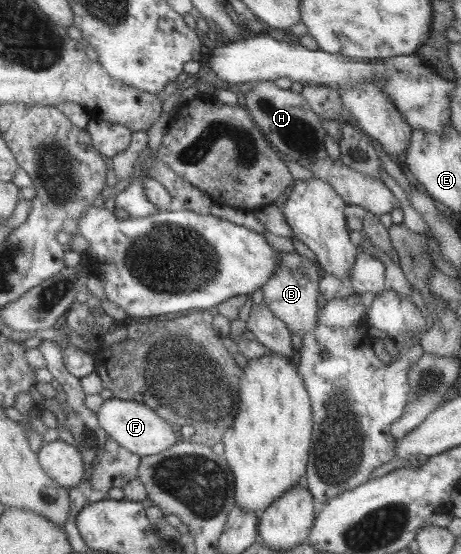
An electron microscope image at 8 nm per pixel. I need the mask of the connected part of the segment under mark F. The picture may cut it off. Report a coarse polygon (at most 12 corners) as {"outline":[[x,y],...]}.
{"outline":[[112,397],[96,419],[140,457],[178,441],[173,428],[140,402]]}

